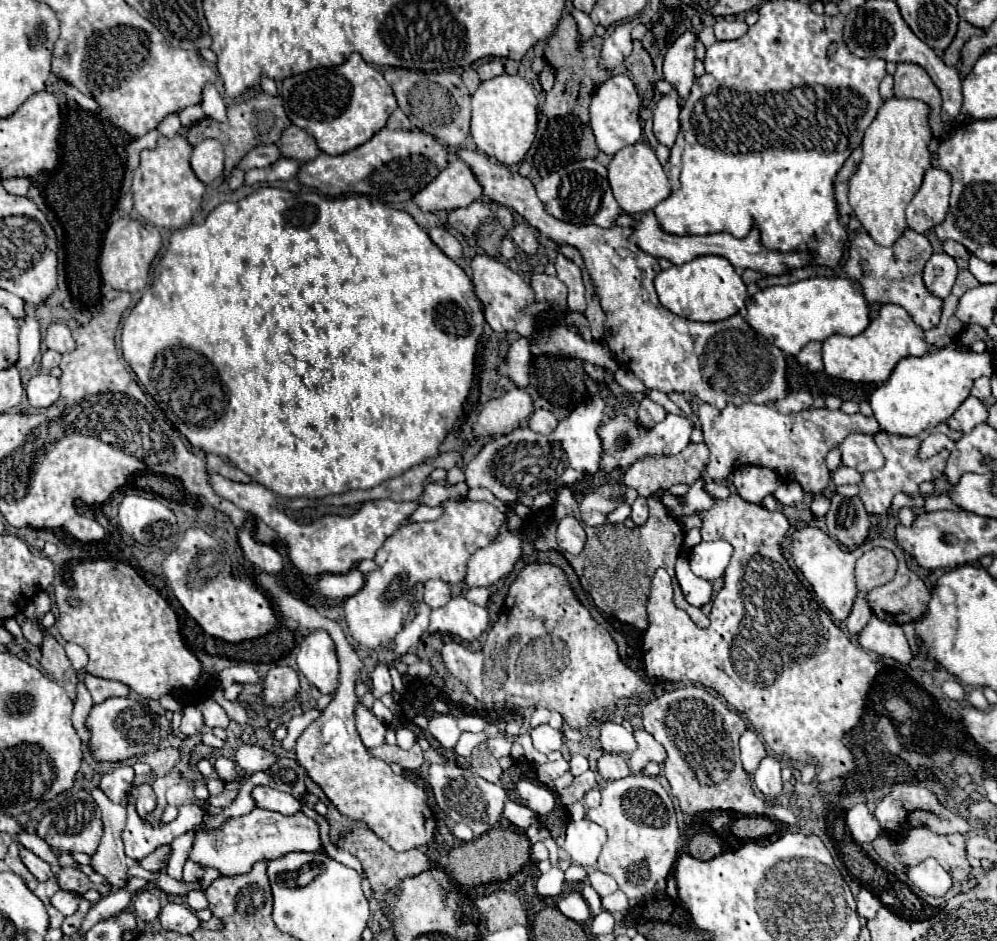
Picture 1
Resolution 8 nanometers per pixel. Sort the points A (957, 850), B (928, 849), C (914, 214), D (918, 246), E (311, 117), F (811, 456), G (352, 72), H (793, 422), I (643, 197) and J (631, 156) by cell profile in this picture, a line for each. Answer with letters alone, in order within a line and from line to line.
A B
C
D
E G
F H
I J

